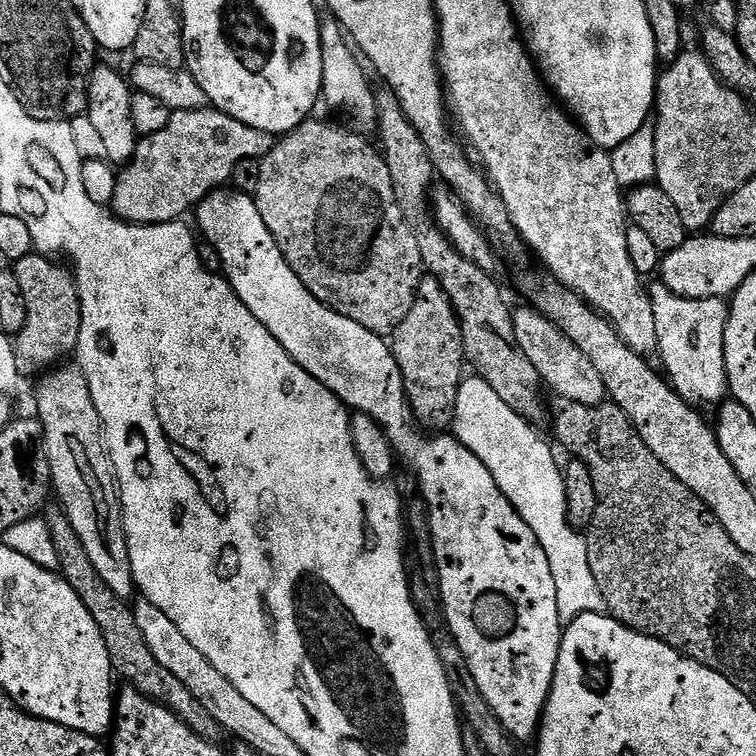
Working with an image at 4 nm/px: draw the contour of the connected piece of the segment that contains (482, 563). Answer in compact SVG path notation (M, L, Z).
M231 186L217 188L204 201L196 205L195 216L197 224L195 224L195 227L198 232L198 227L200 227L201 233L199 232L199 235L207 243L212 244L214 250L218 250L218 258L222 258L222 275L234 290L236 297L244 303L246 310L250 310L250 314L254 314L254 318L258 318L258 322L262 322L262 326L266 326L266 330L270 330L270 334L274 334L274 338L278 338L278 342L290 354L290 358L294 358L294 362L298 362L298 366L302 366L302 370L306 370L311 376L318 378L318 382L325 384L341 402L348 405L349 409L356 411L357 408L358 411L373 416L377 420L373 421L379 425L384 435L387 436L388 443L392 445L393 453L398 457L399 463L401 460L416 475L416 480L420 483L420 492L424 495L424 504L428 507L428 532L432 535L432 552L436 555L436 576L440 579L438 604L442 609L445 625L451 632L456 645L462 650L466 666L470 670L482 698L488 703L492 713L504 723L505 728L508 729L508 735L517 742L528 739L531 741L537 735L537 725L540 723L540 717L544 715L544 703L548 701L548 692L552 688L552 679L558 662L558 650L560 649L560 637L562 635L554 576L550 570L550 562L546 558L538 538L534 538L534 530L530 530L530 526L526 526L524 519L517 514L512 503L502 494L502 490L498 486L498 482L494 482L490 470L486 470L484 463L466 446L462 446L455 435L425 434L417 427L414 423L412 408L408 405L408 396L404 392L404 379L389 341L385 337L366 330L366 326L358 326L358 322L338 314L333 308L327 308L321 300L314 298L314 294L310 294L310 290L306 290L306 286L298 278L298 274L294 274L294 270L286 262L274 234L270 234L266 222L262 222L262 214L258 210L255 199L249 193L239 192L238 189Z

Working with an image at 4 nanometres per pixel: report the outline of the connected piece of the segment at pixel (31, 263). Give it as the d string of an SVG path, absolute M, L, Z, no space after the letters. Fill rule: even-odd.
M29 254L15 261L14 271L18 286L22 286L22 298L26 298L26 326L14 340L18 370L23 376L36 378L56 366L51 364L63 356L75 353L80 333L80 295L75 275L63 263L43 254Z

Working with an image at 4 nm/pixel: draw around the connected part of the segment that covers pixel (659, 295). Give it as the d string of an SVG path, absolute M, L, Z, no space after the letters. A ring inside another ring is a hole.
M656 282L650 288L654 326L658 330L658 356L664 359L663 371L673 388L683 400L693 406L716 404L723 396L729 395L728 375L724 369L724 327L728 321L728 308L723 299L687 300L685 296L674 294L663 282Z

